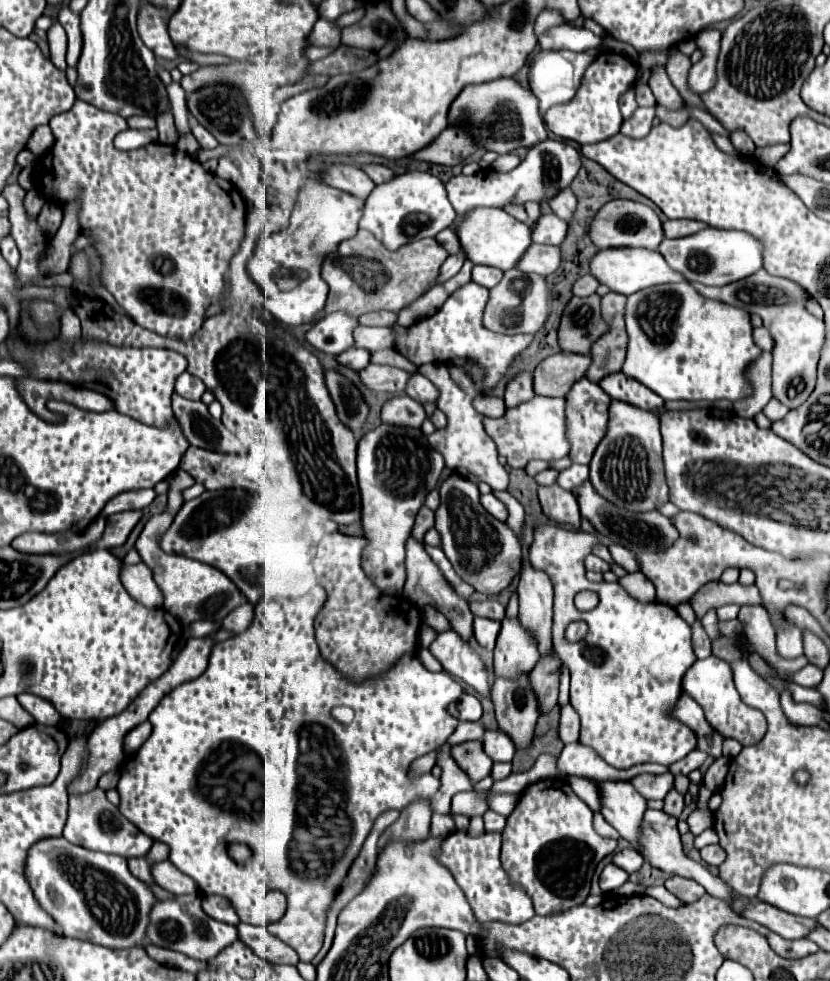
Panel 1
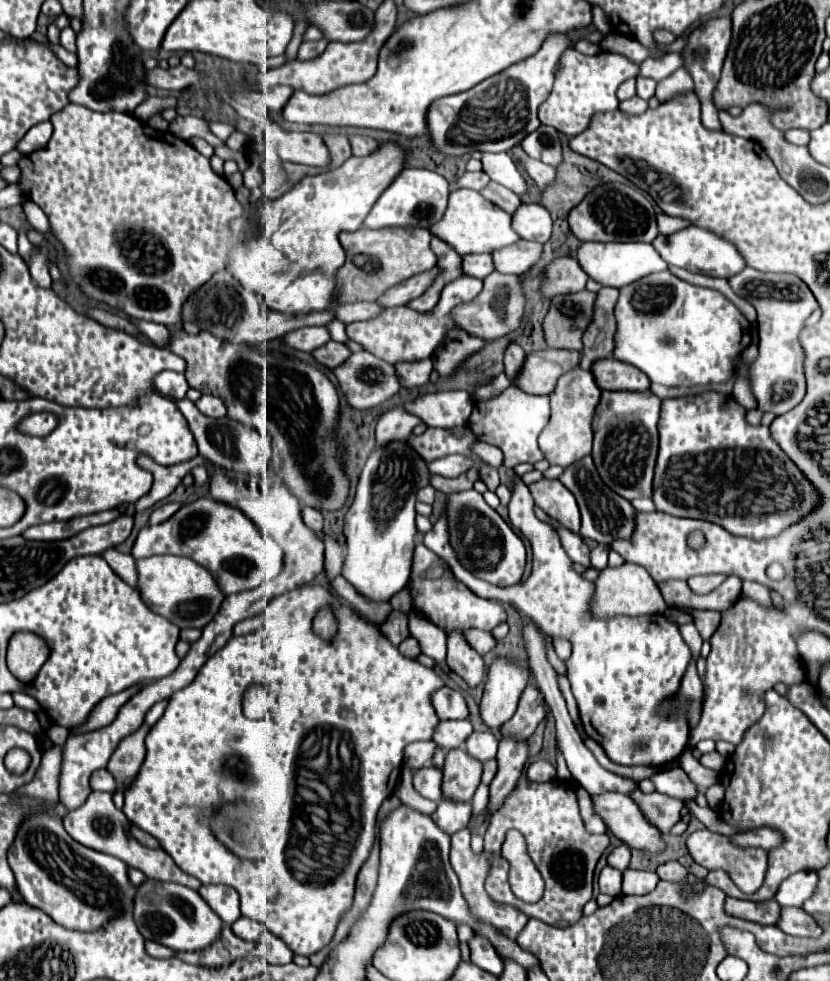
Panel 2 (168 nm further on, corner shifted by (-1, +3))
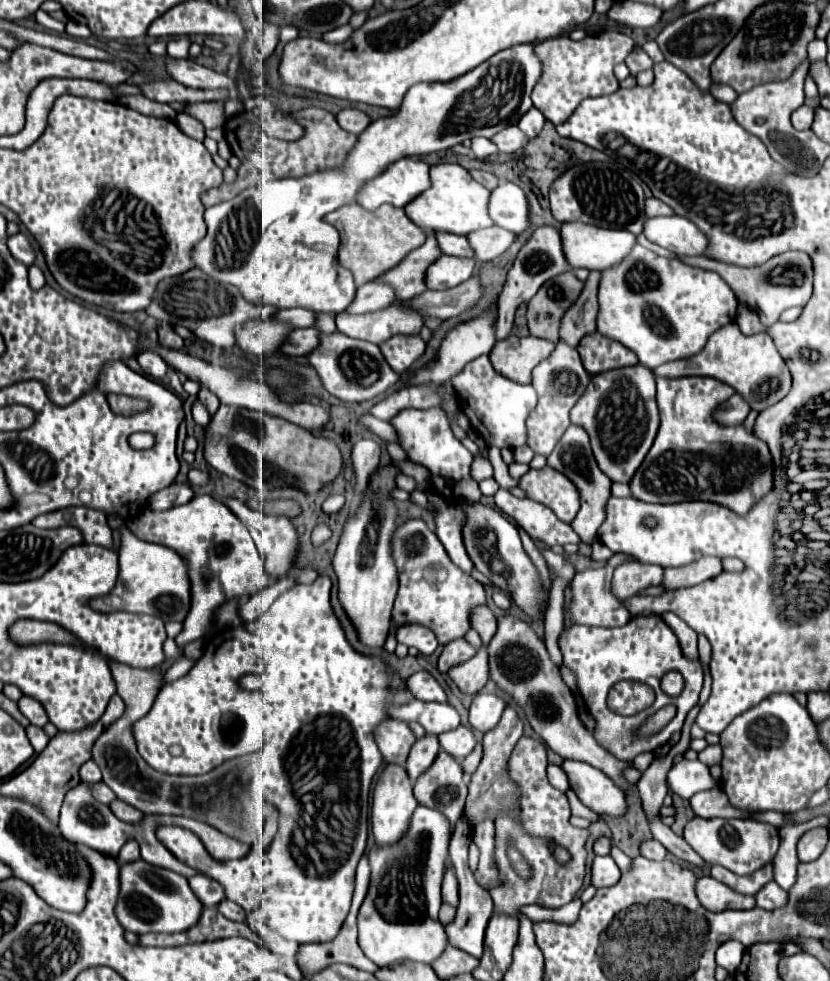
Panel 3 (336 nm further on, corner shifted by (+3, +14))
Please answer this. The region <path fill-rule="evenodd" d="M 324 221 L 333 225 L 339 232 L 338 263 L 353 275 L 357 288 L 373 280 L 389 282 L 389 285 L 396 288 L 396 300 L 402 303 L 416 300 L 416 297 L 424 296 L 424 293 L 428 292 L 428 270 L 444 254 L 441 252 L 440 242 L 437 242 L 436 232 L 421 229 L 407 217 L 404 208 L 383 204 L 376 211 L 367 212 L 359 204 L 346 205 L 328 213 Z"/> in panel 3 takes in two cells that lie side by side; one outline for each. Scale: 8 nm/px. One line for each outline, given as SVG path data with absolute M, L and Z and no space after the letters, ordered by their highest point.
M359 204L346 205L328 213L324 221L339 232L338 263L353 275L357 288L378 280L390 269L397 268L408 253L421 248L426 240L426 231L407 217L404 208L388 204L383 204L372 212L362 209Z
M426 232L425 244L408 253L397 268L384 273L378 281L389 282L389 285L396 288L396 300L402 303L416 300L416 297L428 292L428 270L442 255L436 232Z

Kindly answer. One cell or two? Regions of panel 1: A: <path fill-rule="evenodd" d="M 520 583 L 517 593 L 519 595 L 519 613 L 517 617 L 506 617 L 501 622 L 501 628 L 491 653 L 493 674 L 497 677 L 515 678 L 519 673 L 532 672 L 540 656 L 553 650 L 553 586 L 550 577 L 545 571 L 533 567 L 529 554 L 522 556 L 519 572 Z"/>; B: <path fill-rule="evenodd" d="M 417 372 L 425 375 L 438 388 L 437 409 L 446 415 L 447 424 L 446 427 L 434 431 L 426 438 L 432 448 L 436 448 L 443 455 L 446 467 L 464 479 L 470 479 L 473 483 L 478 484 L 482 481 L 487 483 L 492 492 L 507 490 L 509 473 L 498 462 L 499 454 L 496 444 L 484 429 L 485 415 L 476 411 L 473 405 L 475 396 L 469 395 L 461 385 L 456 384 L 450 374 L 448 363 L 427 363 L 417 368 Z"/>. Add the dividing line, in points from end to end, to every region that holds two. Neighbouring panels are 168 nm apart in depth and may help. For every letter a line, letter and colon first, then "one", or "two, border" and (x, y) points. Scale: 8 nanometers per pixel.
A: two, border (518, 616), (518, 619), (535, 637), (538, 643), (538, 651), (541, 654)
B: one

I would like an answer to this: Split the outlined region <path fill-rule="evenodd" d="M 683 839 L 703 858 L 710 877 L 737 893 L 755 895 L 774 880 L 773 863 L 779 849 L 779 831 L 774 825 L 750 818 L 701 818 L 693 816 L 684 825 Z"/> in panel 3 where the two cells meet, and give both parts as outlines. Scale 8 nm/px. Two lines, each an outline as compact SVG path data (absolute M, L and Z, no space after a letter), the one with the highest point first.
M693 816L684 825L683 839L703 858L706 867L720 865L740 876L749 876L772 861L779 849L779 831L774 825L750 818L701 818Z
M768 861L761 869L755 871L749 876L736 875L732 871L722 868L720 865L706 867L708 874L713 879L725 883L737 893L755 895L762 887L769 884L769 881L774 880L773 863Z

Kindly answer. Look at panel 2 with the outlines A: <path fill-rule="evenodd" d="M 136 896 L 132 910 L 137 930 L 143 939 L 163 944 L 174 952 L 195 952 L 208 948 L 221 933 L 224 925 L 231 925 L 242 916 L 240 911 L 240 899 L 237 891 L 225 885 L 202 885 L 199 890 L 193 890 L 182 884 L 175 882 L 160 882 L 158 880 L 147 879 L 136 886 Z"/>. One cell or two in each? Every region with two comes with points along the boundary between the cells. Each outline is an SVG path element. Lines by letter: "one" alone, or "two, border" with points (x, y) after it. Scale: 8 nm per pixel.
A: two, border (196, 890), (208, 907), (224, 924)

